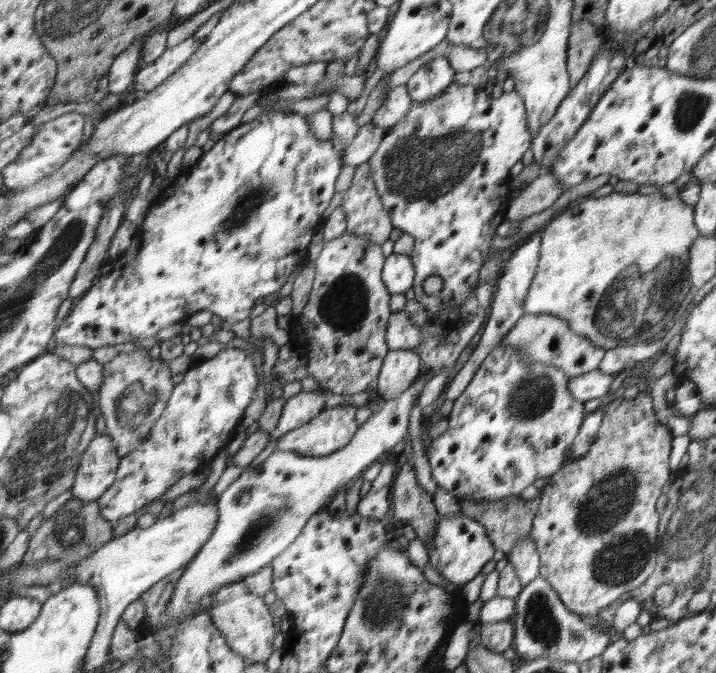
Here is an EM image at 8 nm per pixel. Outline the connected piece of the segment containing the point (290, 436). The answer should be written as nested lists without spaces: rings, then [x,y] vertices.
[[[343,405],[342,408],[326,408],[304,426],[290,430],[279,437],[275,451],[299,452],[302,456],[324,456],[340,451],[351,442],[360,428],[360,424],[355,419],[356,411],[357,408],[353,405]]]

